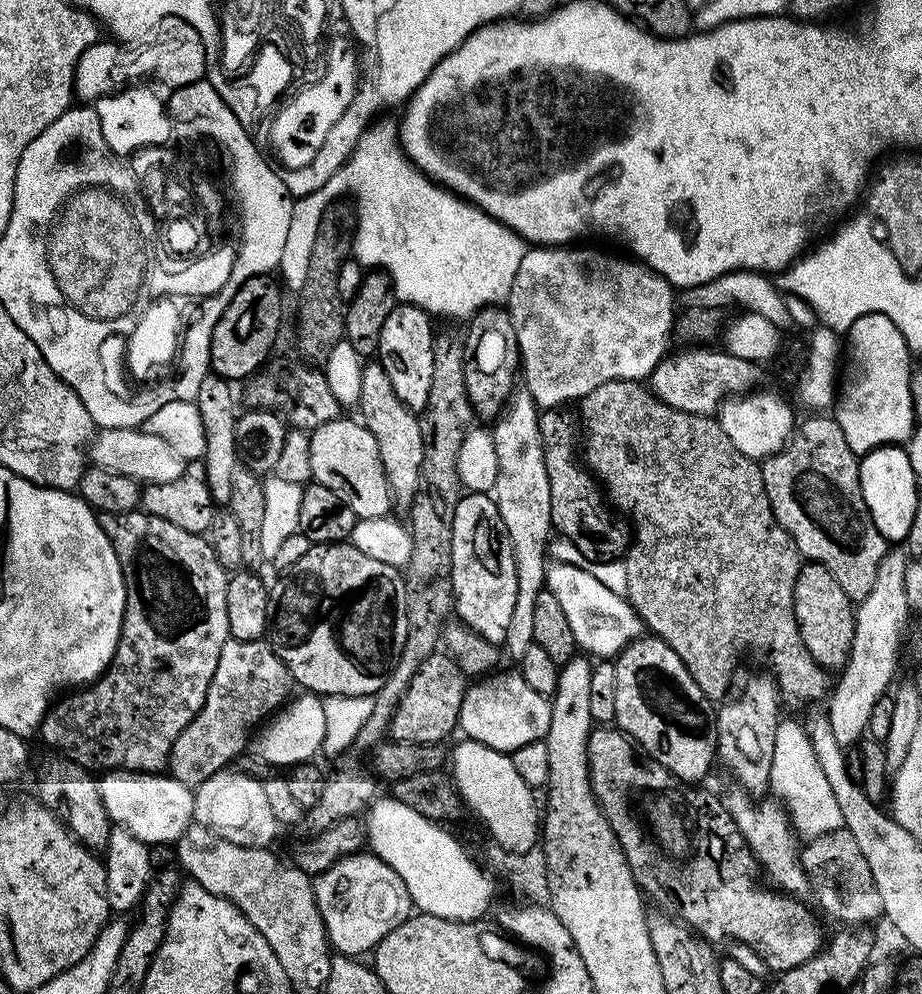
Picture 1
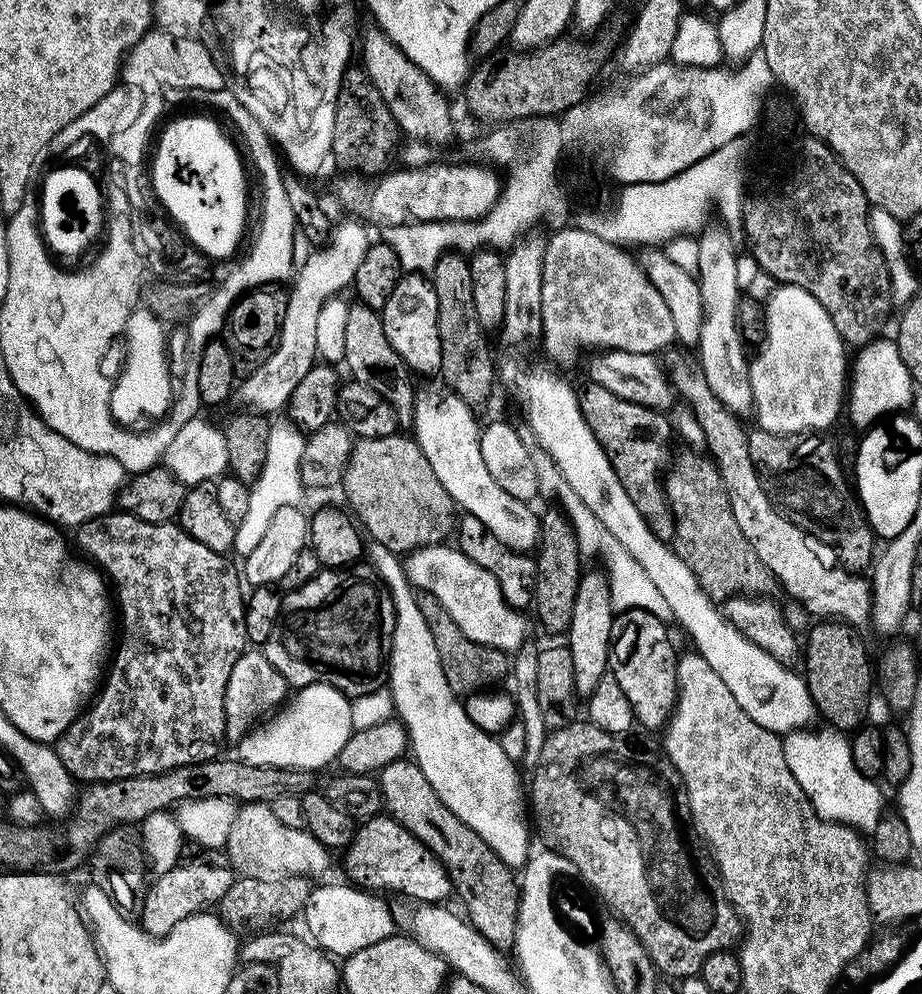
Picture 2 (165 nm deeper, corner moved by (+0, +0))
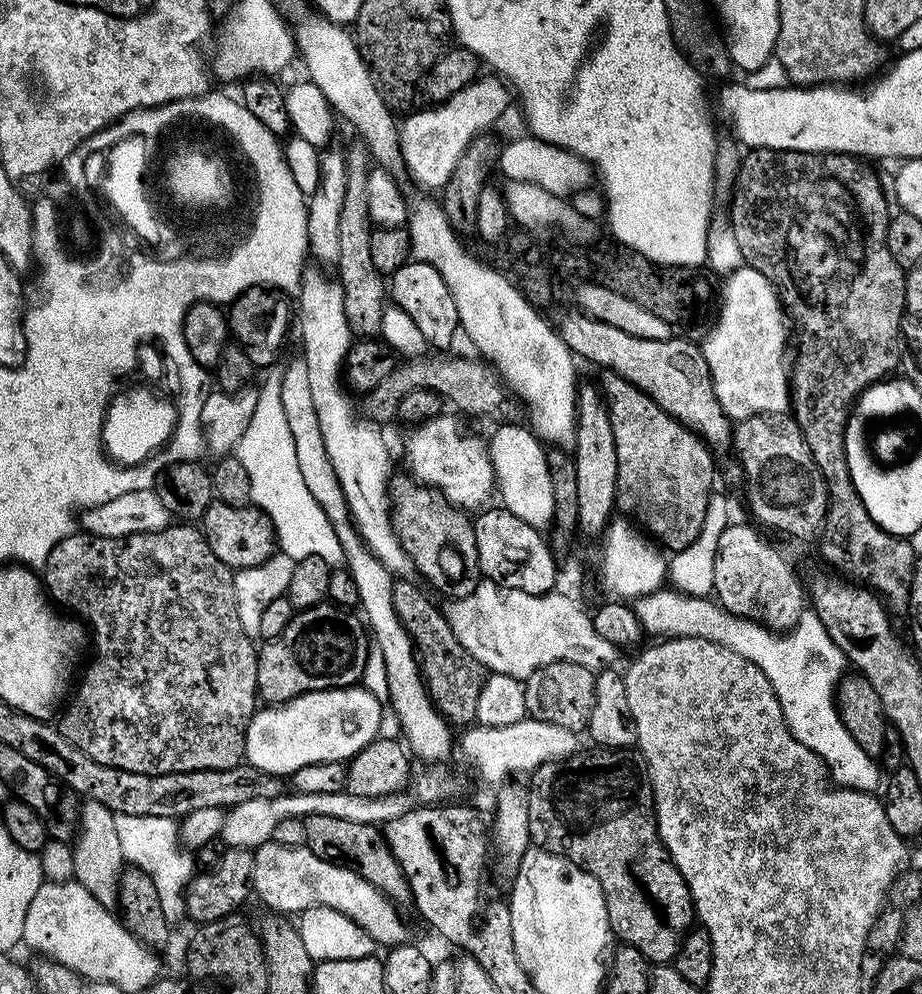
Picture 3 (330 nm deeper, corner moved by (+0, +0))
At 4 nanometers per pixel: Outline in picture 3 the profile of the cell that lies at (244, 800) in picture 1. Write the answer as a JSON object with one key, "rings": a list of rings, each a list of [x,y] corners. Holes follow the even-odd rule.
{"rings":[[[273,839],[256,848],[252,857],[252,890],[257,897],[260,895],[265,909],[279,914],[299,914],[308,908],[333,908],[362,926],[377,945],[396,946],[405,939],[404,924],[396,913],[397,905],[351,868],[324,860],[307,846],[295,848]]]}

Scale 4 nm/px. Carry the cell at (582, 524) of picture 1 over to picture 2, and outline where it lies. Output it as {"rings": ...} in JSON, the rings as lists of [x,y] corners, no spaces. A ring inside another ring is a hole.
{"rings":[[[588,382],[585,385],[584,389],[579,389],[578,395],[586,426],[594,430],[594,438],[598,438],[602,450],[606,450],[622,486],[626,486],[626,494],[630,494],[634,506],[638,506],[652,533],[659,540],[671,541],[676,534],[676,519],[672,507],[668,505],[661,476],[662,470],[670,464],[668,443],[672,440],[672,428],[668,425],[669,417],[652,408],[626,402],[618,398],[618,394],[610,394],[610,390],[597,384]]]}

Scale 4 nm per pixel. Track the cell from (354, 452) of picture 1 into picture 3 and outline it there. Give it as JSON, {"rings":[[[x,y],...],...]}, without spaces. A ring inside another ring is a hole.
{"rings":[[[408,480],[397,488],[395,485],[391,518],[411,563],[442,591],[449,592],[449,597],[468,596],[482,579],[473,525],[460,513],[463,511],[445,502],[431,487]]]}

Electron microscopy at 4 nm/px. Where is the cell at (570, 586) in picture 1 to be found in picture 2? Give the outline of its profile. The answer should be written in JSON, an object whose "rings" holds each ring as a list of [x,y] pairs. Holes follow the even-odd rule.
{"rings":[[[440,378],[425,379],[416,389],[415,410],[413,412],[412,434],[416,444],[426,455],[426,460],[434,469],[434,474],[442,486],[446,487],[446,492],[450,494],[456,506],[467,515],[478,518],[480,522],[503,545],[514,549],[516,552],[527,553],[533,551],[539,543],[540,521],[537,511],[534,512],[527,501],[515,498],[514,495],[507,493],[498,485],[490,475],[490,470],[483,461],[480,434],[482,426],[477,422],[473,412],[473,407],[458,398],[455,392],[451,391],[447,384]]]}

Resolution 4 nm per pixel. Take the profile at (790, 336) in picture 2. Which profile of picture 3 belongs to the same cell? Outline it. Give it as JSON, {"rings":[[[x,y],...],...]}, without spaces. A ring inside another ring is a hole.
{"rings":[[[743,266],[729,273],[723,280],[718,318],[701,341],[703,357],[710,368],[712,385],[719,405],[729,419],[739,422],[752,416],[775,416],[787,413],[791,405],[790,366],[786,348],[788,326],[779,293],[760,271]]]}

